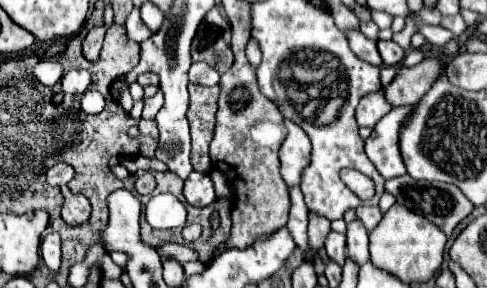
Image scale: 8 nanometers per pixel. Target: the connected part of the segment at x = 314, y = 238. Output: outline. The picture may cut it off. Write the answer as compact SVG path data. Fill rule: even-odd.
M308 211L308 237L310 247L316 253L320 247L324 247L324 239L330 233L330 219L316 215L314 211Z

